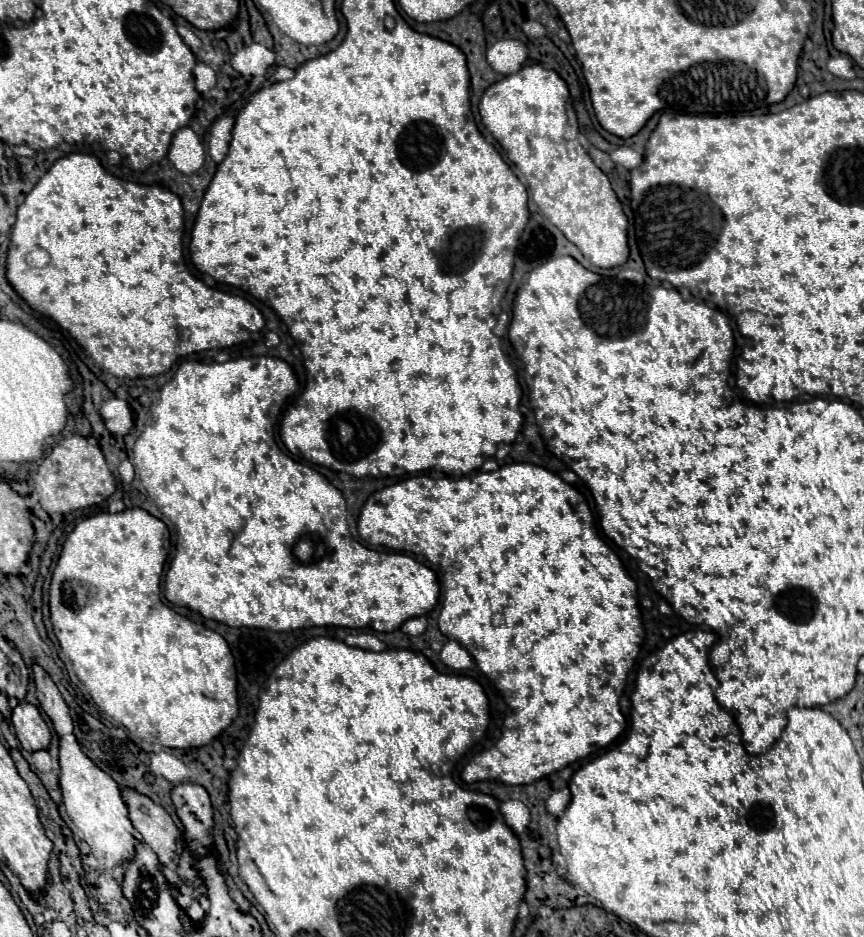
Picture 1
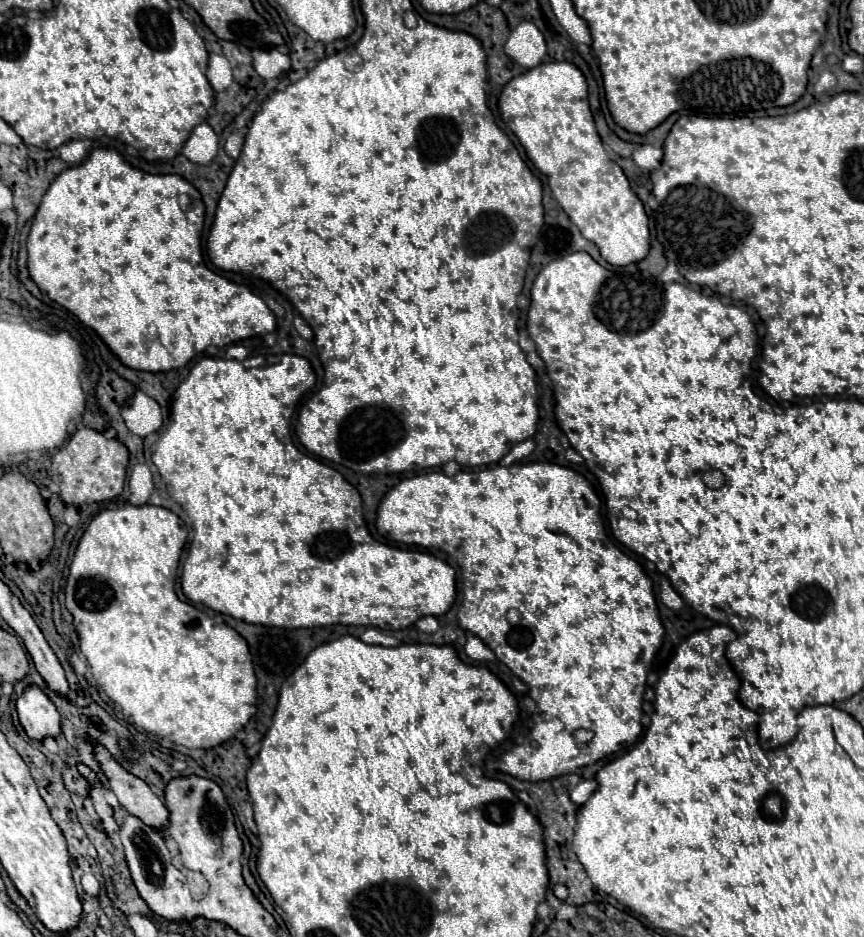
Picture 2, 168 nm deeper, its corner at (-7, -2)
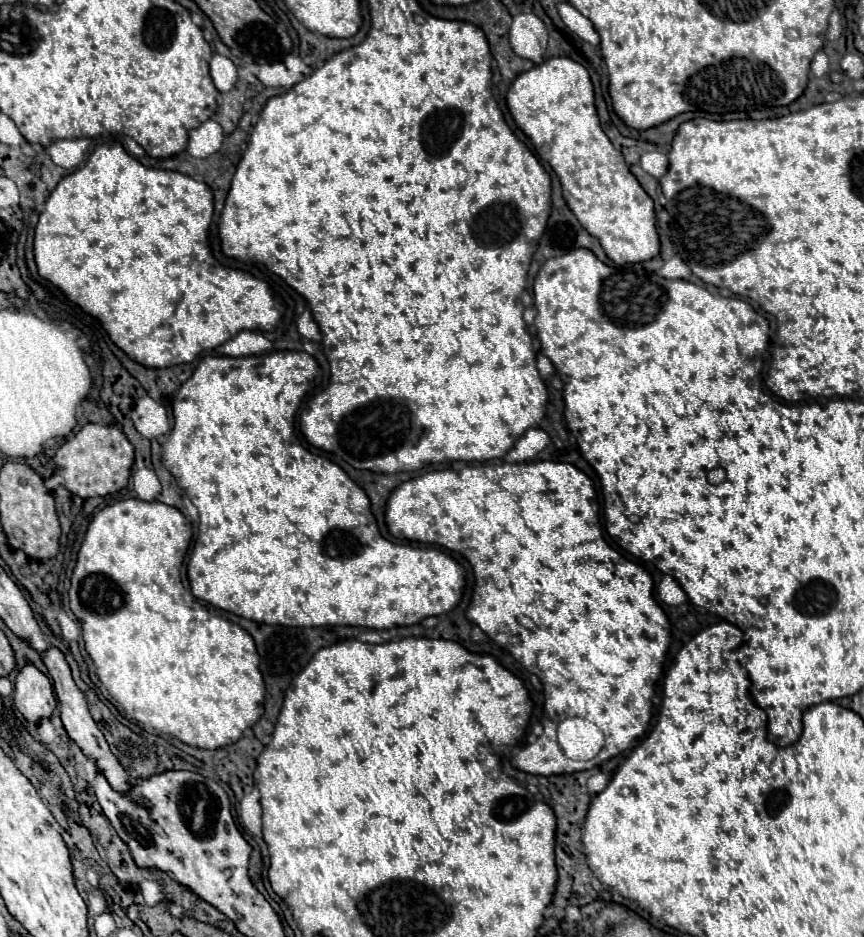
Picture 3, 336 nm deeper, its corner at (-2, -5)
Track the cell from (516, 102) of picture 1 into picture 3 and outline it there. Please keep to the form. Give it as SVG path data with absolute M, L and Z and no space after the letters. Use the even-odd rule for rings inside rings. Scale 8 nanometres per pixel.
M552 57L550 61L544 61L526 73L520 73L508 89L506 103L518 129L530 139L540 159L544 159L558 175L566 205L576 215L580 225L600 241L608 259L614 265L626 265L626 263L642 263L656 257L660 253L660 241L656 233L652 199L646 195L646 191L638 185L636 177L630 173L622 153L614 149L610 139L604 135L600 119L596 115L594 89L588 71L580 63L568 57Z

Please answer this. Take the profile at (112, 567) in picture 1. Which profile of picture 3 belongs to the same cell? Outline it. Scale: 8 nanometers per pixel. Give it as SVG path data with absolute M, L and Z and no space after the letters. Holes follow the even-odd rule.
M126 499L126 501L112 503L112 505L104 507L88 525L82 547L78 551L78 561L76 561L72 579L70 579L68 595L70 595L70 609L76 615L76 619L82 623L82 637L84 637L84 643L86 643L86 653L90 655L90 659L96 665L96 677L108 689L112 699L124 709L126 719L140 725L145 730L147 729L158 735L171 736L182 743L186 743L186 745L190 745L190 747L220 749L220 747L236 743L242 737L242 731L246 727L252 727L260 719L260 715L264 713L264 707L262 707L264 681L262 681L262 675L258 671L260 657L256 653L256 645L254 645L252 637L244 629L240 629L238 625L212 615L198 601L192 601L194 597L190 593L186 593L186 589L180 581L180 567L182 567L184 555L188 551L190 539L192 539L192 525L174 507L168 507L160 501L146 503L146 501L138 501L138 499Z

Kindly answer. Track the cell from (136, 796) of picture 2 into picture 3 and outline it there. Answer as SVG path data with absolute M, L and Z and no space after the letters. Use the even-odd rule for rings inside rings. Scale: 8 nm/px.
M50 647L46 653L42 653L42 659L44 659L44 665L48 667L48 673L50 673L50 679L52 679L52 685L54 685L54 693L60 701L60 717L62 717L62 723L64 723L64 729L68 731L70 739L80 747L80 751L86 755L88 761L94 763L94 767L98 769L98 773L102 773L106 777L106 781L110 783L110 787L118 793L128 793L134 789L134 781L128 777L128 773L124 771L124 767L118 763L118 759L112 755L102 731L96 727L94 719L90 717L88 713L88 705L86 705L86 699L82 695L82 691L76 687L72 675L70 675L70 667L64 659L64 653L56 647Z

